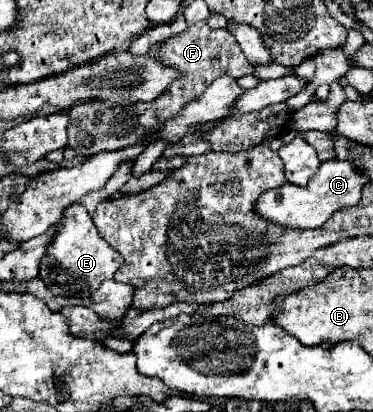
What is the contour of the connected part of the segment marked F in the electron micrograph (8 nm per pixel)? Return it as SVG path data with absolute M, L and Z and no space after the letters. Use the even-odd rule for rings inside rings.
M205 21L189 25L183 33L153 45L147 55L155 57L157 63L171 67L179 71L181 75L169 85L167 91L163 91L155 101L145 103L121 103L121 105L107 105L101 99L91 99L85 103L73 105L69 109L69 147L77 155L95 155L97 151L119 151L137 145L139 141L145 141L157 131L165 121L175 119L177 113L185 107L185 103L191 103L193 99L201 97L203 91L217 79L219 75L229 75L229 77L243 77L253 73L253 65L245 59L241 47L237 47L237 41L227 29L209 29Z

